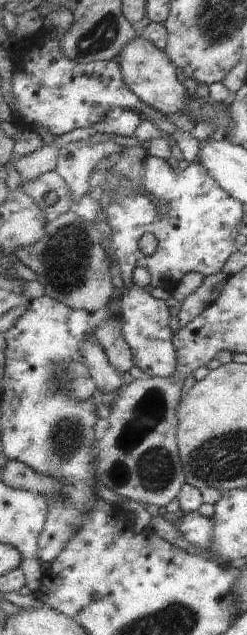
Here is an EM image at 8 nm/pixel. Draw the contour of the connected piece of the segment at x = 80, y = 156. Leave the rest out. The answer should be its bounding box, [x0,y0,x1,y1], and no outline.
[56,137,126,200]

